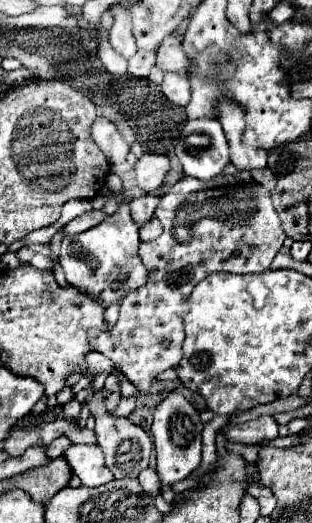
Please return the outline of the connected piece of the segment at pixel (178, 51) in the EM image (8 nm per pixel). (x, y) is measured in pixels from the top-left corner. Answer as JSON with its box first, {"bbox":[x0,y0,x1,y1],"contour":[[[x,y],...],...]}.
{"bbox":[158,35,188,73],"contour":[[[168,35],[160,49],[158,49],[158,65],[162,71],[178,71],[178,73],[188,73],[188,57],[182,51],[182,37]]]}

